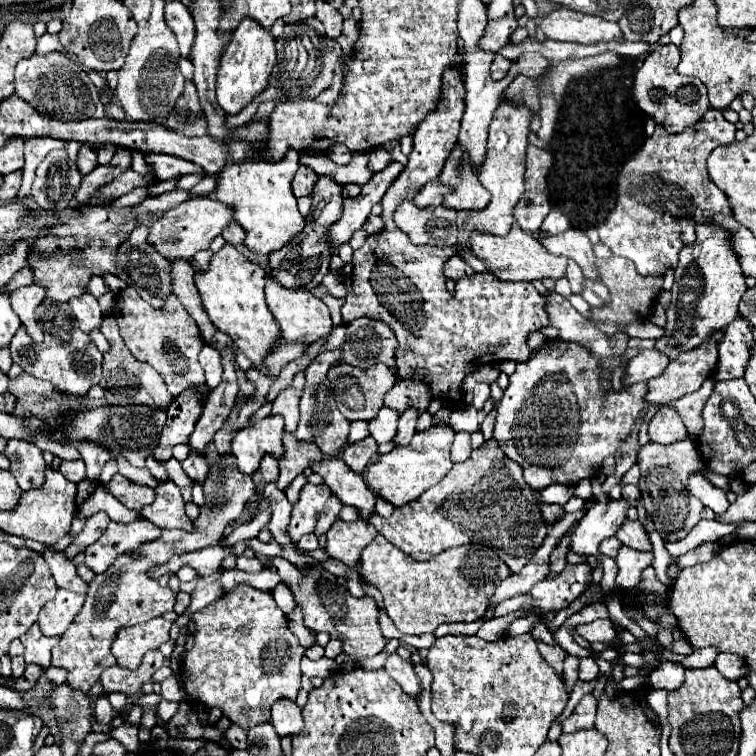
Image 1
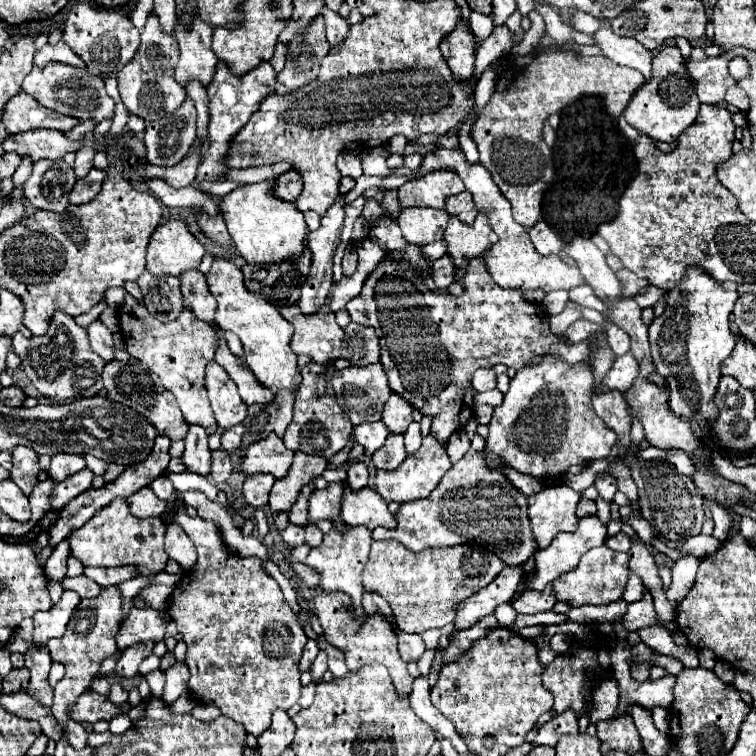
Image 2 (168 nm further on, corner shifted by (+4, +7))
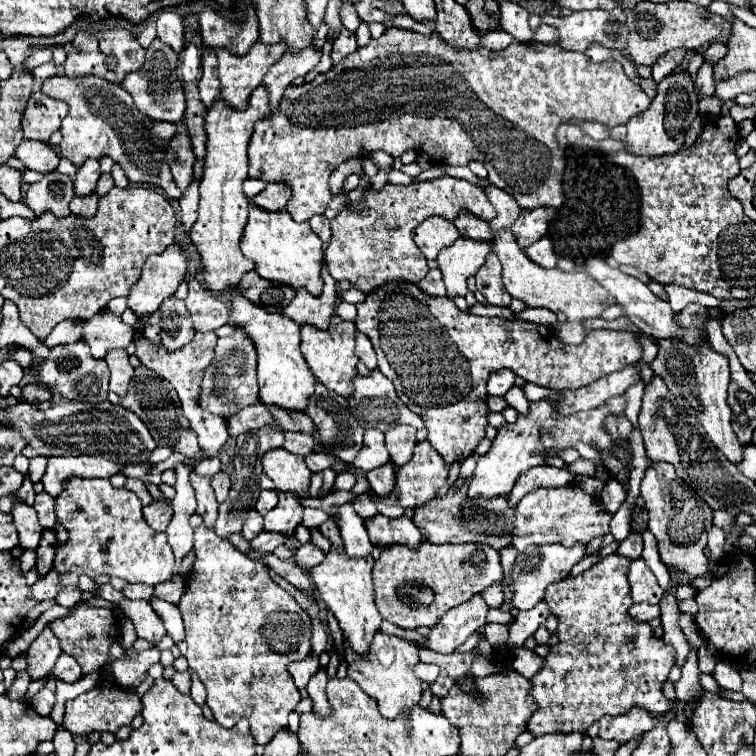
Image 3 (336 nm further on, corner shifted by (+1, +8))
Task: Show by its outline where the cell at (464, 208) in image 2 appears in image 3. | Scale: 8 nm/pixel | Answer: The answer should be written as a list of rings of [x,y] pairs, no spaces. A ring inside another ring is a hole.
[[[459,215],[459,219],[455,219],[455,227],[459,229],[459,235],[463,235],[465,239],[485,241],[485,243],[493,243],[493,239],[495,239],[495,233],[489,227],[489,223],[479,217]]]

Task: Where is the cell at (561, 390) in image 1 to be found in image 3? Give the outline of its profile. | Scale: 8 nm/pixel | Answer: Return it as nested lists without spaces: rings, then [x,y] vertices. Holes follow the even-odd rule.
[[[531,403],[529,415],[527,417],[519,415],[517,423],[499,429],[499,435],[493,441],[491,451],[477,459],[477,469],[467,487],[467,499],[475,499],[475,497],[493,499],[499,495],[507,495],[511,491],[511,487],[515,485],[515,479],[523,471],[543,465],[545,459],[553,457],[551,455],[553,451],[569,449],[577,441],[583,441],[589,445],[595,443],[599,449],[607,451],[611,447],[611,439],[609,439],[607,431],[603,429],[603,421],[605,421],[603,409],[583,411],[579,415],[571,415],[571,419],[559,419],[559,415],[555,415],[555,407],[551,407],[551,403]]]

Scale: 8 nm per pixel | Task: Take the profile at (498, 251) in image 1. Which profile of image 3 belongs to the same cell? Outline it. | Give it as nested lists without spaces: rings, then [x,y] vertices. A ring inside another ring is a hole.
[[[485,187],[483,189],[491,201],[491,205],[497,209],[497,219],[489,221],[489,227],[495,231],[495,255],[499,257],[503,265],[503,283],[505,289],[511,293],[511,297],[521,299],[527,307],[543,307],[553,313],[561,311],[567,317],[567,329],[563,331],[563,337],[559,337],[563,343],[581,345],[587,337],[587,329],[583,327],[585,319],[599,319],[601,313],[615,305],[615,297],[609,295],[591,275],[587,275],[585,269],[563,273],[559,269],[543,269],[535,267],[527,255],[523,255],[523,249],[515,243],[515,237],[511,233],[511,225],[519,215],[519,203],[497,187]]]

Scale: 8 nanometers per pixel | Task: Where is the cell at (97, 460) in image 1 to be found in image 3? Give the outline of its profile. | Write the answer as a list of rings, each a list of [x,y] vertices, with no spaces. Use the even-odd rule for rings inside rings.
[[[39,493],[35,497],[35,511],[37,511],[37,517],[39,517],[39,525],[43,529],[53,529],[53,525],[57,523],[57,517],[55,517],[55,499],[49,497],[47,493]]]

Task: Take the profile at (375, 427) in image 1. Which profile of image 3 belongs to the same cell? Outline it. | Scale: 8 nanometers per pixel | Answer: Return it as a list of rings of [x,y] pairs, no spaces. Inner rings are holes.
[[[365,429],[365,443],[363,449],[353,459],[353,467],[361,471],[371,471],[389,463],[389,455],[385,449],[385,435],[375,429]]]

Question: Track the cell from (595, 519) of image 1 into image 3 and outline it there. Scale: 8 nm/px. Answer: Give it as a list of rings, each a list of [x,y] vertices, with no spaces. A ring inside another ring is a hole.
[[[543,545],[543,547],[529,547],[525,553],[519,553],[515,559],[515,565],[511,569],[511,577],[507,579],[507,585],[513,589],[513,597],[509,601],[511,607],[525,611],[535,607],[543,599],[543,591],[551,583],[559,583],[565,579],[575,563],[579,563],[585,555],[585,547],[563,547],[563,545]]]

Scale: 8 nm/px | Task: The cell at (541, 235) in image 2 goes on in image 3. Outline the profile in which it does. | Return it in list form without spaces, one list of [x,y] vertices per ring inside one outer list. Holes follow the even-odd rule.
[[[539,239],[539,243],[533,243],[531,247],[527,247],[525,255],[539,267],[551,269],[557,265],[557,255],[553,251],[553,245],[549,239]]]

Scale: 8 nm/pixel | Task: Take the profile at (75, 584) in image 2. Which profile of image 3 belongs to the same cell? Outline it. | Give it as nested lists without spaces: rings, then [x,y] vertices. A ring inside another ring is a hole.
[[[109,583],[101,587],[101,597],[111,601],[111,603],[115,603],[123,611],[123,615],[133,621],[135,631],[137,631],[137,635],[141,639],[159,643],[165,637],[167,631],[163,627],[163,621],[155,613],[155,609],[151,607],[149,601],[127,599],[121,591],[113,589]]]

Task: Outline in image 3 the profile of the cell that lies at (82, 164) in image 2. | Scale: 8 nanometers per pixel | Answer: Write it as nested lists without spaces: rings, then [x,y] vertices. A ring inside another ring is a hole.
[[[87,159],[87,163],[83,163],[83,167],[75,175],[75,195],[79,195],[79,197],[91,195],[95,191],[95,185],[97,185],[99,177],[101,177],[99,161],[97,159]]]

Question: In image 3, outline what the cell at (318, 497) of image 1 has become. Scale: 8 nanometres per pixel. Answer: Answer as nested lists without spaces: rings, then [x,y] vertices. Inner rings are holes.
[[[351,503],[339,505],[337,509],[339,509],[339,529],[341,529],[345,553],[355,559],[369,557],[373,545],[369,541],[365,521],[359,515],[355,515],[355,509]]]

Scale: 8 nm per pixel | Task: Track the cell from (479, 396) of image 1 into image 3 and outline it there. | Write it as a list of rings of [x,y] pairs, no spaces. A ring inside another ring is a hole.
[[[507,369],[495,371],[495,375],[491,375],[491,379],[489,379],[489,383],[487,383],[489,395],[499,395],[499,397],[503,397],[503,395],[515,385],[515,379],[517,379],[517,375],[515,375],[513,371],[507,371]]]

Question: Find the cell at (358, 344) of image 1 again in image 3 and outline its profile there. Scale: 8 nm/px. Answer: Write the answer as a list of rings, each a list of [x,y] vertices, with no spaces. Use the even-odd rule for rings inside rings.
[[[357,331],[355,341],[357,341],[355,353],[357,353],[359,361],[361,361],[361,363],[365,363],[369,369],[377,369],[377,355],[375,355],[375,351],[373,351],[371,341],[367,339],[367,335],[363,335],[363,333],[359,333],[359,331]]]

